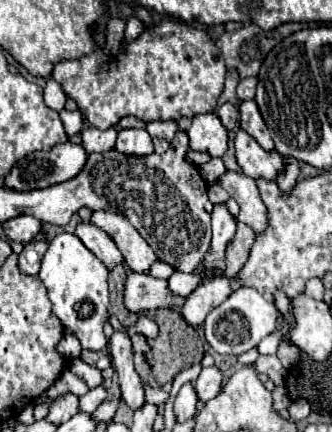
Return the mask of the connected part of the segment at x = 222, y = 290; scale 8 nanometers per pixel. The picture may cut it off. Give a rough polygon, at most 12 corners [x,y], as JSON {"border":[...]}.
{"border":[[225,274],[197,286],[181,308],[201,326],[207,314],[233,294]]}

